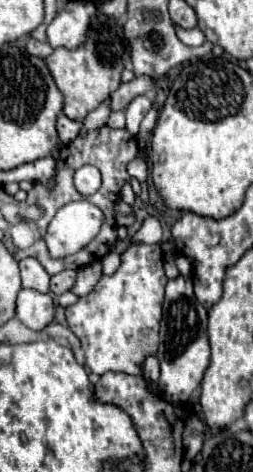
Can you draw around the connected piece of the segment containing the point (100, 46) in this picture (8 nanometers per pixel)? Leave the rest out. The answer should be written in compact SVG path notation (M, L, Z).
M94 17L86 45L78 49L66 49L66 47L54 49L54 53L46 59L46 63L58 89L64 95L64 115L82 121L90 111L94 111L102 101L106 101L110 93L118 89L120 73L124 69L122 59L124 53L126 53L126 41L122 35L122 25L110 21L108 27L106 17Z

